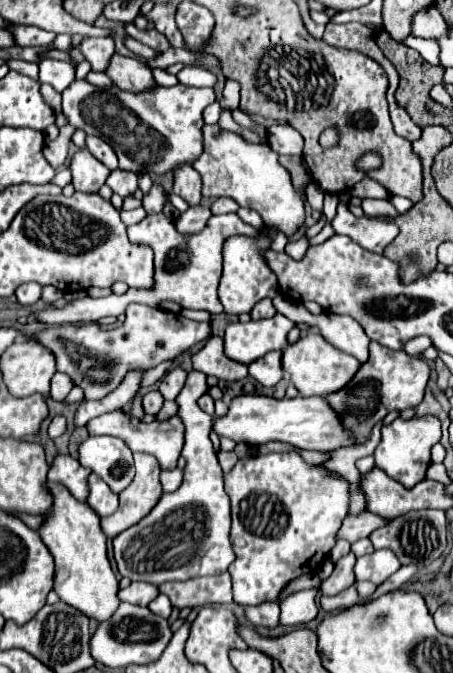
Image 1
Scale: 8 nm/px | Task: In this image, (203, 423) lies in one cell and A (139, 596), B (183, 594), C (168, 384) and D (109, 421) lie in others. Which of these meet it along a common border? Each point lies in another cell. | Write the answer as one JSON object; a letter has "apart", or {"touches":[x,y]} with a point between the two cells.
{"A":{"touches":[144,581]},"B":{"touches":[191,578]},"C":{"touches":[182,387]},"D":{"touches":[184,432]}}

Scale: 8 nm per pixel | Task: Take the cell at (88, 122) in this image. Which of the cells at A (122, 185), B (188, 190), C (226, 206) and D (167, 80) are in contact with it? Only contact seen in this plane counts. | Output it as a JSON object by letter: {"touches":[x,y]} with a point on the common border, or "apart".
{"A":{"touches":[127,170]},"B":{"touches":[181,164]},"C":"apart","D":{"touches":[168,86]}}

